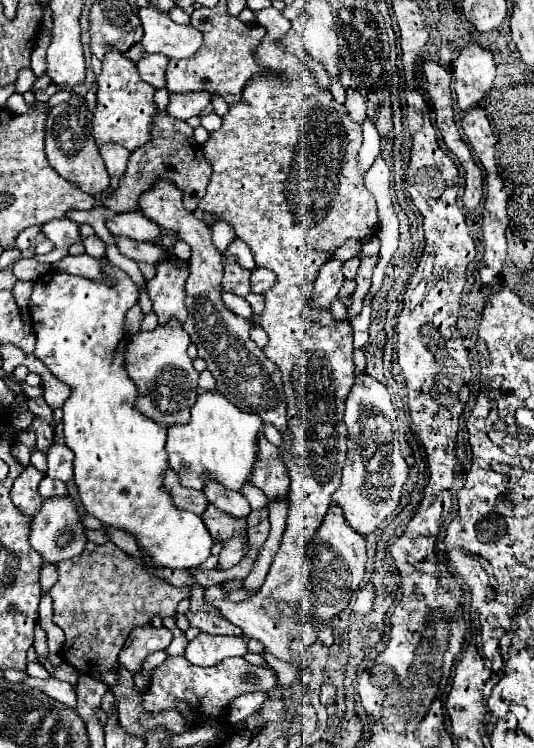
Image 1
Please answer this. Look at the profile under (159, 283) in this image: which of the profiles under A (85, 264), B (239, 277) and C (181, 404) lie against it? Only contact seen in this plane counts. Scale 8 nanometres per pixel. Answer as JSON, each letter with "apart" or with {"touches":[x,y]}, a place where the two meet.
{"A":"apart","B":"apart","C":{"touches":[171,321]}}

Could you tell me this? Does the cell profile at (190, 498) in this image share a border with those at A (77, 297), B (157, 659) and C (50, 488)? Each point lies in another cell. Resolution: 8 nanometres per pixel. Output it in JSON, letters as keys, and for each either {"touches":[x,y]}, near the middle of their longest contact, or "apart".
{"A":{"touches":[172,499]},"B":"apart","C":"apart"}

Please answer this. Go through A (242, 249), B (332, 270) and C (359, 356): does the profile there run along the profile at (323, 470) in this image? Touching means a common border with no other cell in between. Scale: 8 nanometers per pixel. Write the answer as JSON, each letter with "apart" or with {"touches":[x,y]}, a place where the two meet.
{"A":{"touches":[249,248]},"B":{"touches":[314,287]},"C":{"touches":[354,365]}}

